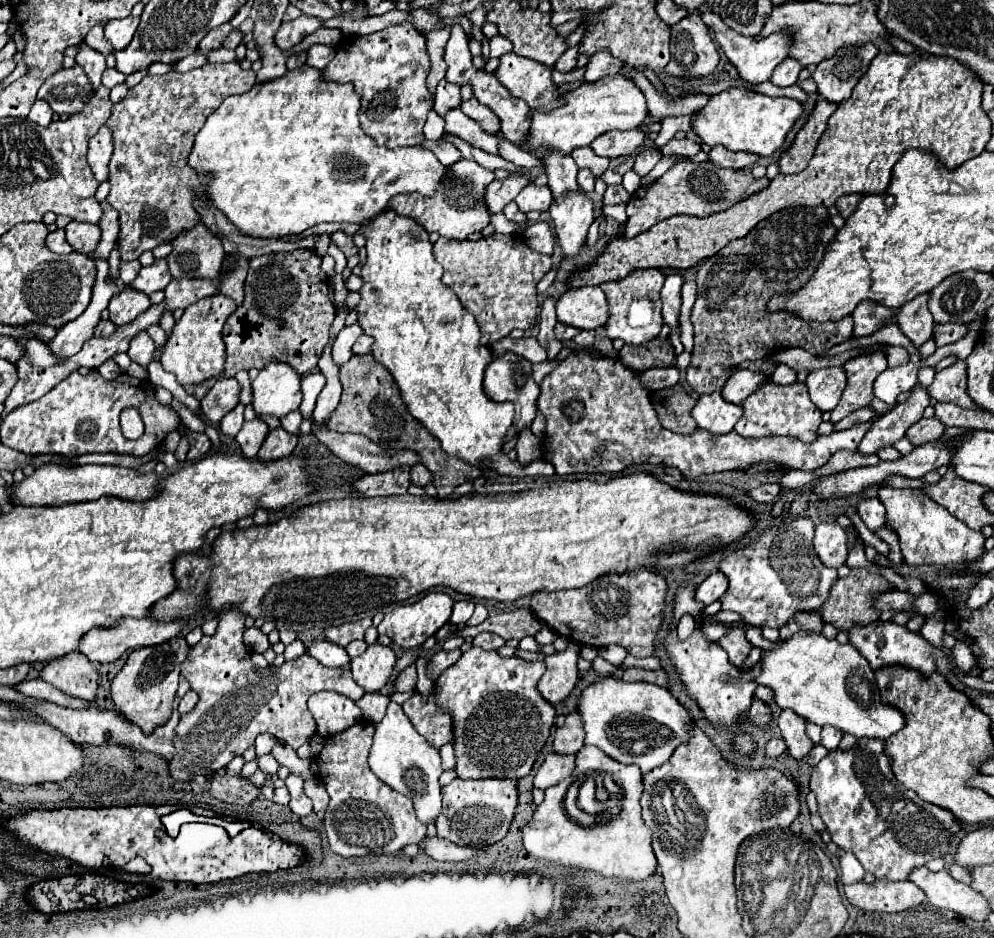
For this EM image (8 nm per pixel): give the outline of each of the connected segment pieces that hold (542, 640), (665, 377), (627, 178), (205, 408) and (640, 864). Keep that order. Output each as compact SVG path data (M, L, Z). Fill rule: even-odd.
M544 626L541 631L539 631L535 636L535 640L540 645L545 644L552 644L556 639L558 635L548 626Z
M651 368L640 375L641 383L649 392L668 388L679 382L679 369Z
M633 169L623 175L623 187L625 187L629 193L633 193L639 185L641 185L641 177L639 177Z
M219 377L215 385L201 399L201 411L211 423L219 423L239 403L239 383L235 379Z
M585 745L575 757L575 769L571 777L545 789L543 803L535 807L529 825L523 827L523 845L537 859L567 865L571 869L595 871L605 877L641 881L653 875L657 869L657 859L651 849L651 833L649 829L645 829L645 823L641 819L641 789L641 771L637 769L637 765L623 765L619 761L613 761L611 757L605 757L601 749ZM579 775L593 777L597 781L597 797L607 803L605 813L601 813L603 821L597 821L591 827L575 823L567 815L563 805L563 793L567 793L567 787Z

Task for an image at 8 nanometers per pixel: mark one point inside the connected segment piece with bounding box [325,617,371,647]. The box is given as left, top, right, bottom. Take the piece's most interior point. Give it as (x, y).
(341, 635)

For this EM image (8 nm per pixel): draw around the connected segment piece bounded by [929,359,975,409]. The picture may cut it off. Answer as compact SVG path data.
M961 359L955 365L939 371L935 375L933 383L929 385L929 393L937 401L951 401L965 409L969 409L969 407L975 409L967 395L967 365Z

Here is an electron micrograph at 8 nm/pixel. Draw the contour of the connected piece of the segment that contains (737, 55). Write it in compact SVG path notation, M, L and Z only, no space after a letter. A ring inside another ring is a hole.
M703 13L703 21L705 25L709 25L713 31L715 31L715 41L719 45L719 51L727 57L727 61L731 65L735 65L739 77L751 85L759 85L759 83L765 83L771 79L771 73L773 69L787 57L789 53L789 47L791 47L791 37L787 31L781 31L781 33L775 33L775 35L769 35L765 39L759 39L755 41L753 37L745 37L745 35L739 35L735 33L733 29L729 29L721 17L717 13Z

